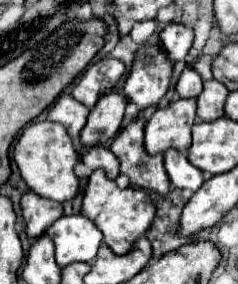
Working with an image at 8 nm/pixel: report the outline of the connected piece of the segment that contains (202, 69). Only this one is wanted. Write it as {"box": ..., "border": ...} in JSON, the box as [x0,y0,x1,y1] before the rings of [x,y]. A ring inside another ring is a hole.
{"box":[194,56,214,80],"border":[[[200,56],[198,62],[194,64],[194,68],[202,74],[204,80],[212,80],[212,60],[214,56]]]}

